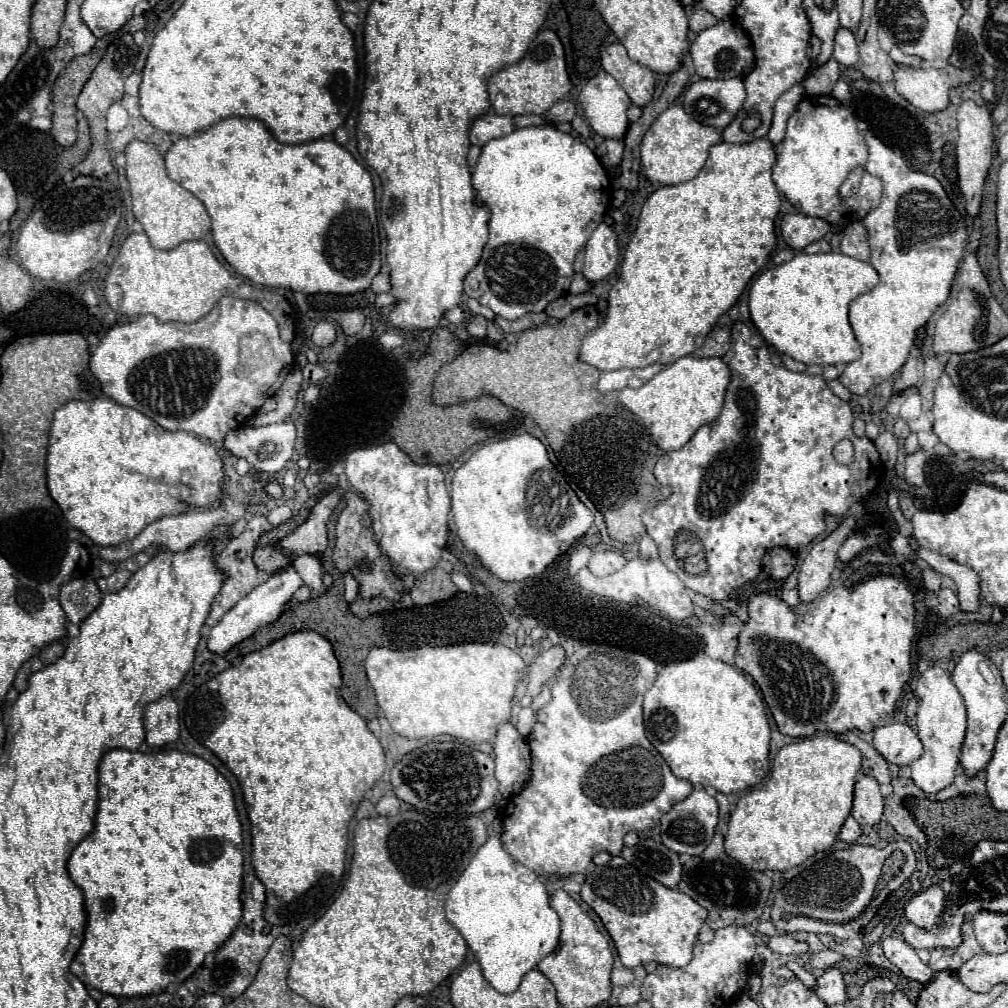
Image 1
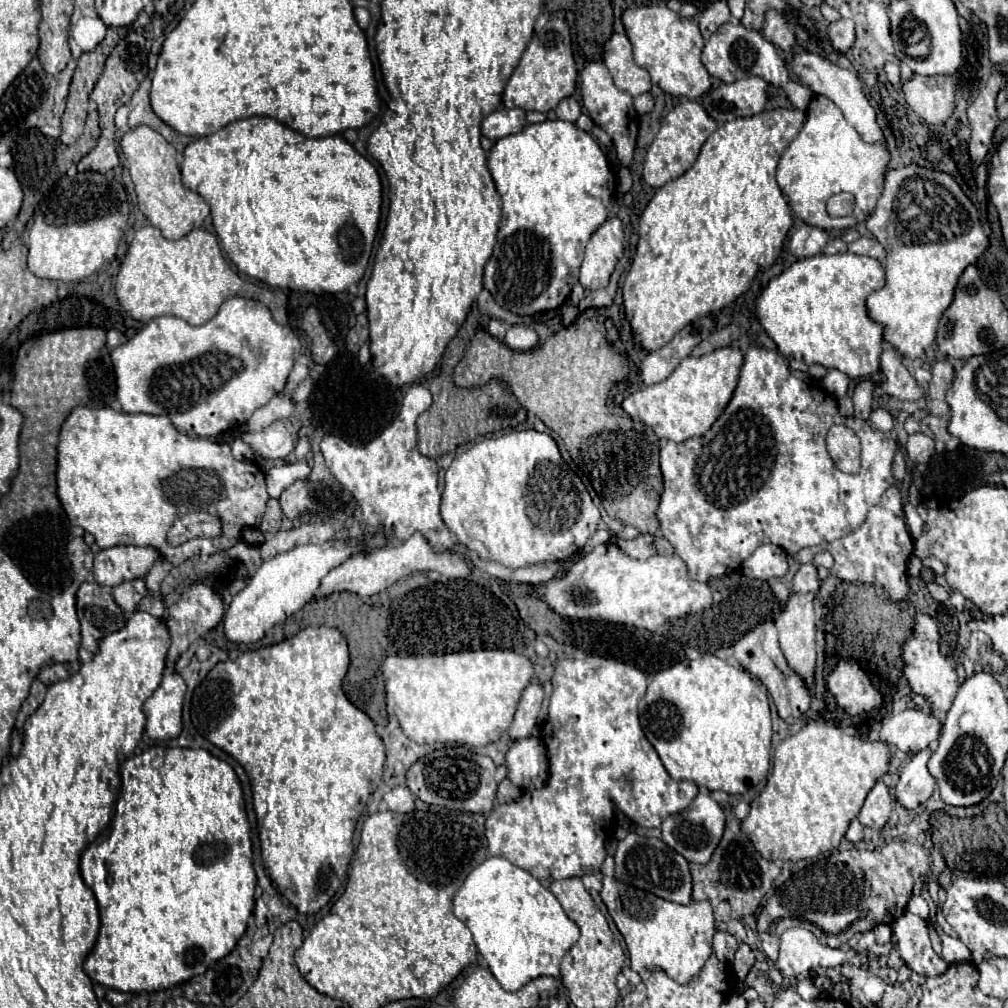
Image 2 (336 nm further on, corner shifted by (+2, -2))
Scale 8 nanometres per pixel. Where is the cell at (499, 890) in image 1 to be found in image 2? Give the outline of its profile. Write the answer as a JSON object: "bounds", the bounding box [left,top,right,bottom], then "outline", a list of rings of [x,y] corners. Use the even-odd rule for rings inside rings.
{"bounds":[454,857,578,991],"outline":[[[488,857],[478,865],[454,895],[454,915],[472,931],[480,955],[488,961],[490,971],[506,991],[518,991],[524,983],[542,975],[560,975],[560,961],[578,941],[578,925],[564,913],[558,899],[528,871],[512,865],[504,857]]]}

